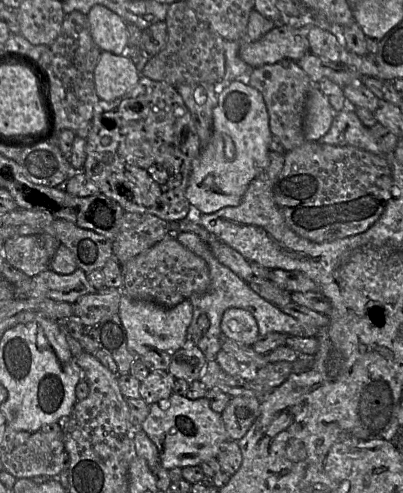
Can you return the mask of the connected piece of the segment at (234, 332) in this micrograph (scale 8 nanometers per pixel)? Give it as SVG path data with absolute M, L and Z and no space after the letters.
M242 308L227 309L222 316L220 328L227 338L244 346L251 346L259 336L255 319Z

